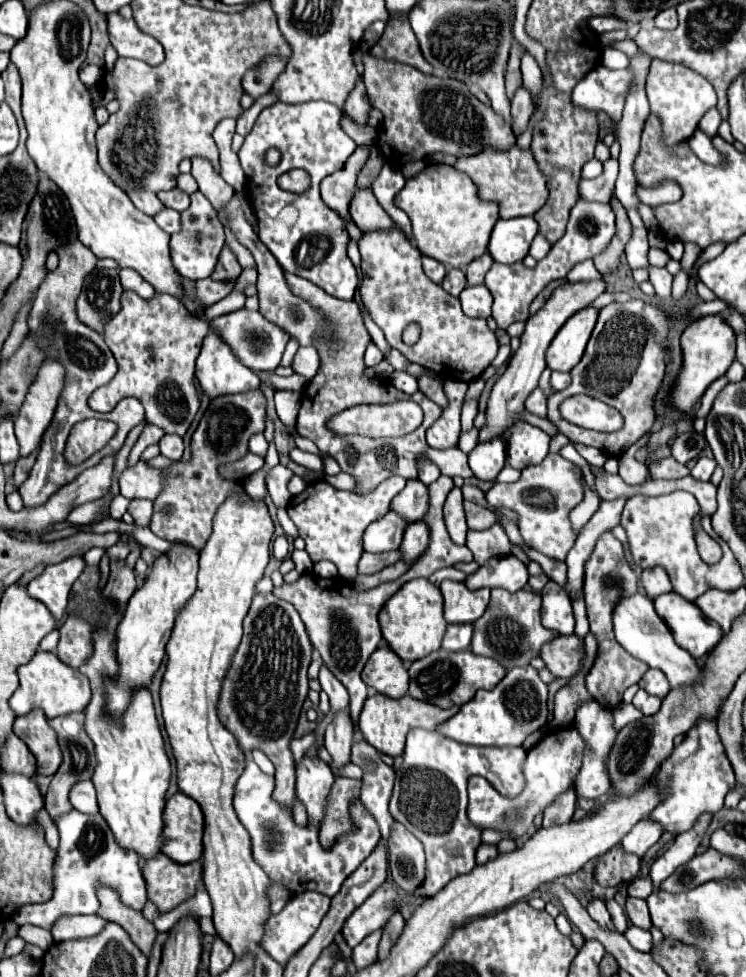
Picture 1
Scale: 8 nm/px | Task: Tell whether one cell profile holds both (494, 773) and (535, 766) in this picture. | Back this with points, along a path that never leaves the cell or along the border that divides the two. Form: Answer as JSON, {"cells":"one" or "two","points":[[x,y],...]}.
{"cells":"two","points":[[514,798],[516,798],[516,796],[519,796],[524,791],[526,785],[526,779],[523,773],[523,765],[525,764],[527,758],[527,752]]}

